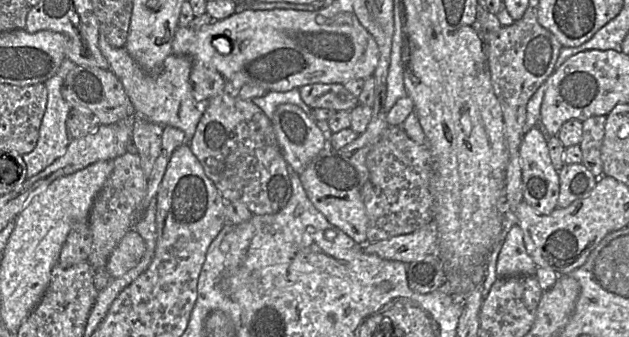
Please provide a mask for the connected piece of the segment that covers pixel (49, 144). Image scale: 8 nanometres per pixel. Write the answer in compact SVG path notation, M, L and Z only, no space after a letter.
M65 58L57 73L44 83L48 90L48 102L41 122L38 142L36 147L30 153L22 155L27 166L27 178L36 176L55 160L63 156L71 141L67 132L66 121L72 108L63 98L61 89L66 76L75 67L75 63L68 58Z

